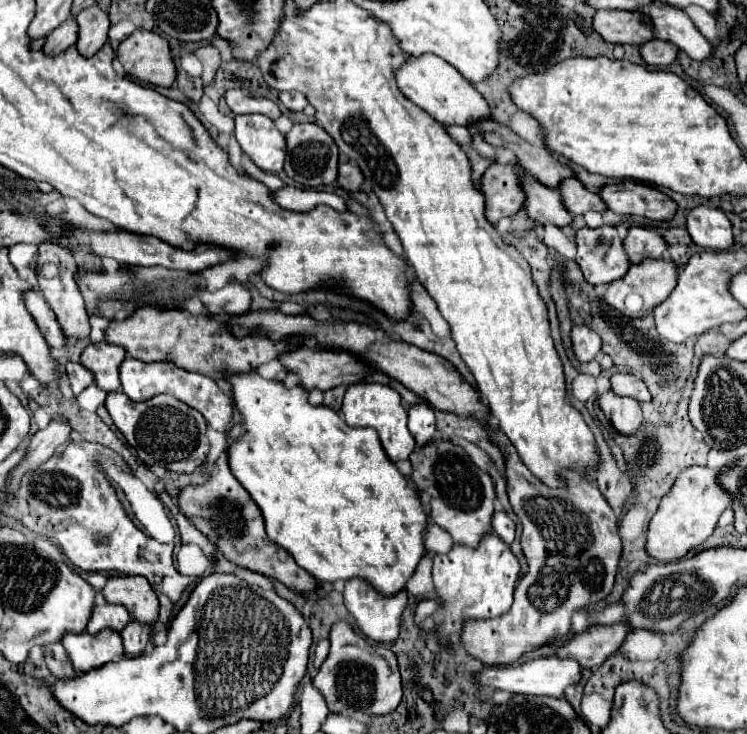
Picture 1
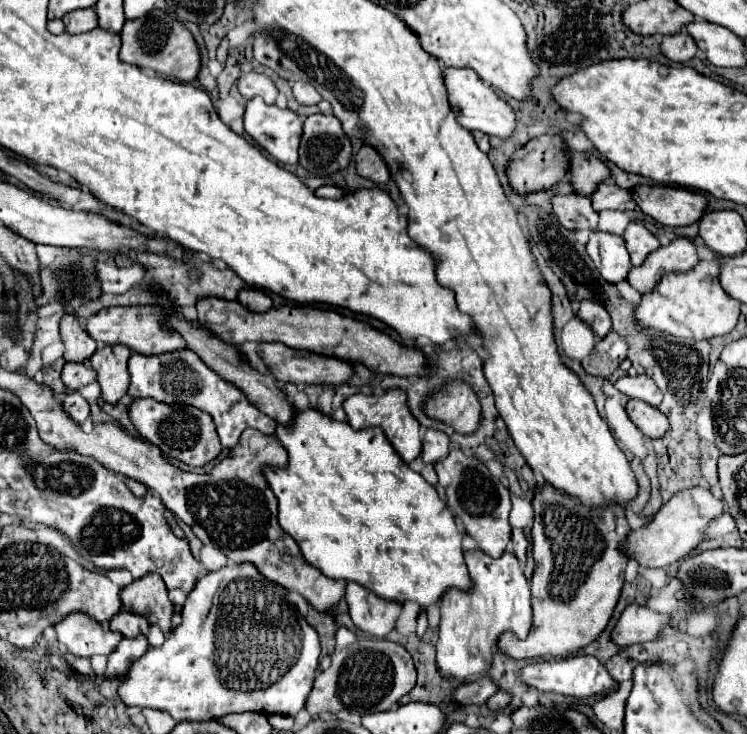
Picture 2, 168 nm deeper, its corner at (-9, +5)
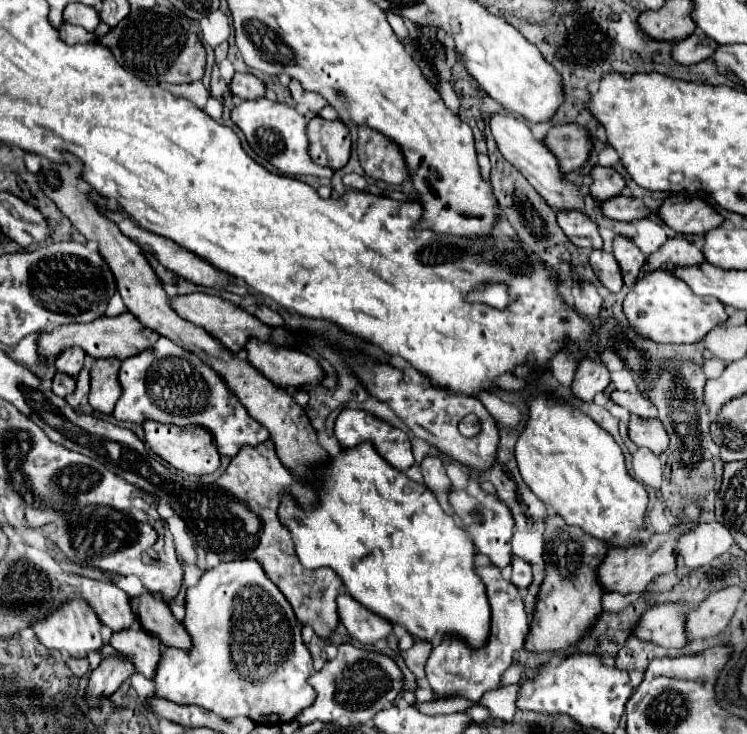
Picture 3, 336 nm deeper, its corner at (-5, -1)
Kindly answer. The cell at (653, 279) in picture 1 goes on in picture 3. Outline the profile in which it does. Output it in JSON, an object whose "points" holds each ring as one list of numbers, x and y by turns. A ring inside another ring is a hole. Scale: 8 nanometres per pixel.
{"points":[[677,236,677,238,669,238,657,252,653,252,647,258,647,266,649,270,673,270,677,266,695,266,701,264,703,252,693,246,689,240]]}

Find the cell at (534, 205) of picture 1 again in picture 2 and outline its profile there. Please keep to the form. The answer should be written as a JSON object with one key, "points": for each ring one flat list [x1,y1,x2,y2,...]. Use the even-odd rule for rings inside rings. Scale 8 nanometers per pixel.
{"points":[[579,194,569,196,555,196,553,198,553,212,557,214,559,222,569,230,597,230,599,214,591,208,591,200]]}

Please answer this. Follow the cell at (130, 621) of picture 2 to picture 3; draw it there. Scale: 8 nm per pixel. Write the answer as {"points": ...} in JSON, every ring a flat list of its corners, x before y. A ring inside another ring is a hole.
{"points":[[127,628,127,630,113,632,109,644,119,654,123,652,123,656,131,658,131,662,141,674,145,674,149,680,153,678,153,672,159,662,159,654,161,654,159,638,143,632,141,628]]}

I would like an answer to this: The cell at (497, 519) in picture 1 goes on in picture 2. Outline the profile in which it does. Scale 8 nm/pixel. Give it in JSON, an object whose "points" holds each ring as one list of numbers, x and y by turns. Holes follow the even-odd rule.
{"points":[[513,530,511,550,517,556,517,560,525,564,525,560,527,560,527,538,525,538,525,534,521,530]]}

